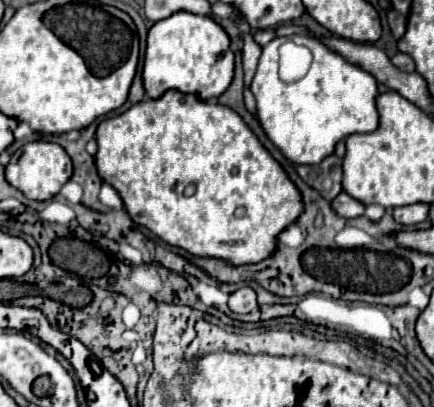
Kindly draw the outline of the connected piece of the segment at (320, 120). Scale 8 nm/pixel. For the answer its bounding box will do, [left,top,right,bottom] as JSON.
[251,35,379,165]

